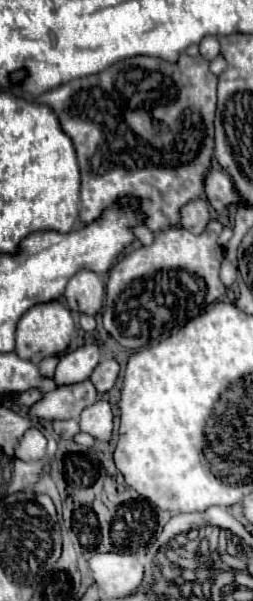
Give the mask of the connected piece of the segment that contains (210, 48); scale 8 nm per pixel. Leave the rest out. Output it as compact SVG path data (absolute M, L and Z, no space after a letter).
M205 37L199 43L199 51L201 51L201 57L205 57L207 61L213 61L219 55L219 43L217 43L217 39L215 37Z

